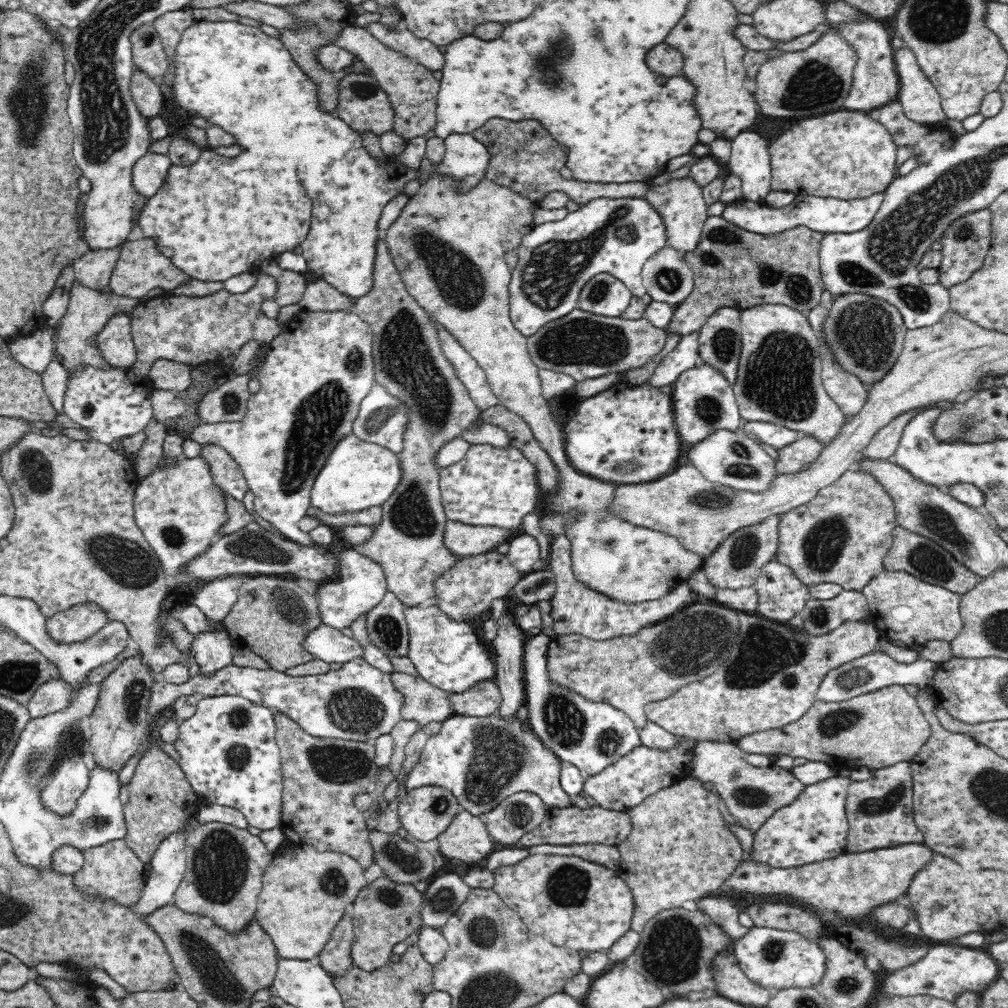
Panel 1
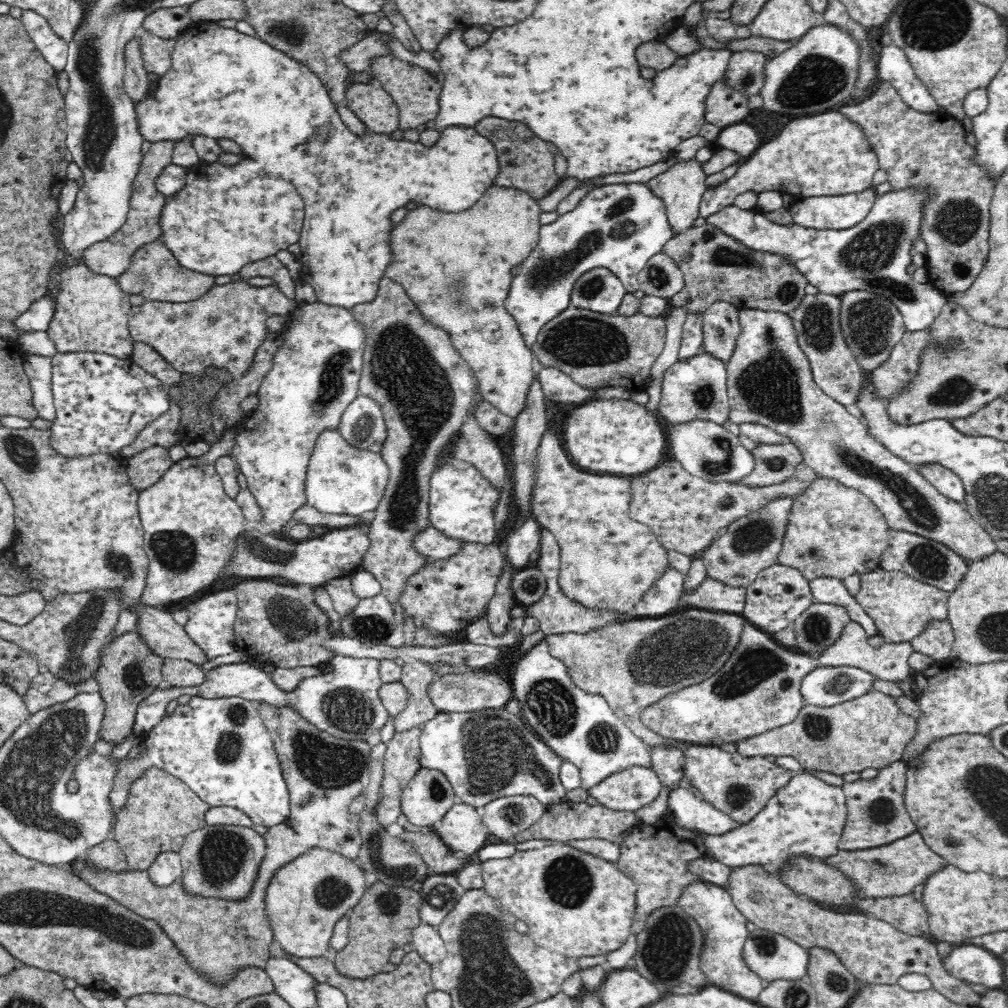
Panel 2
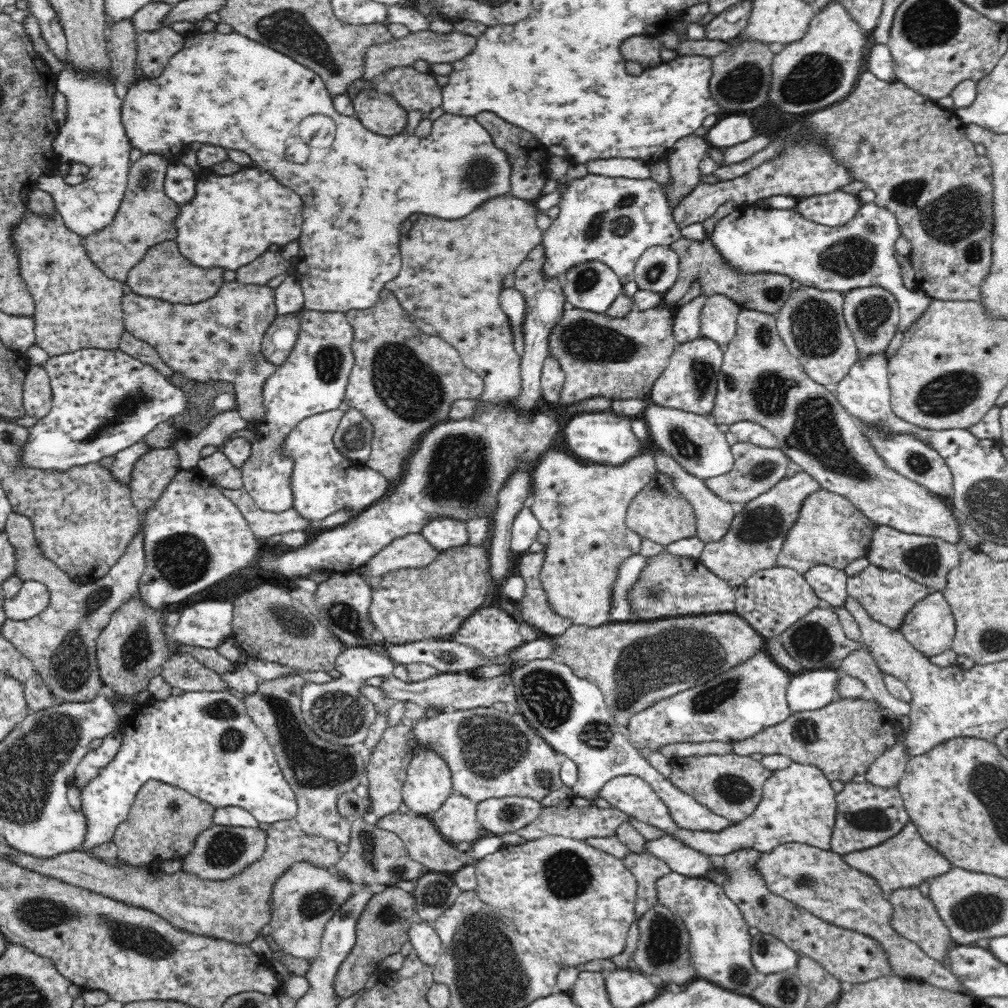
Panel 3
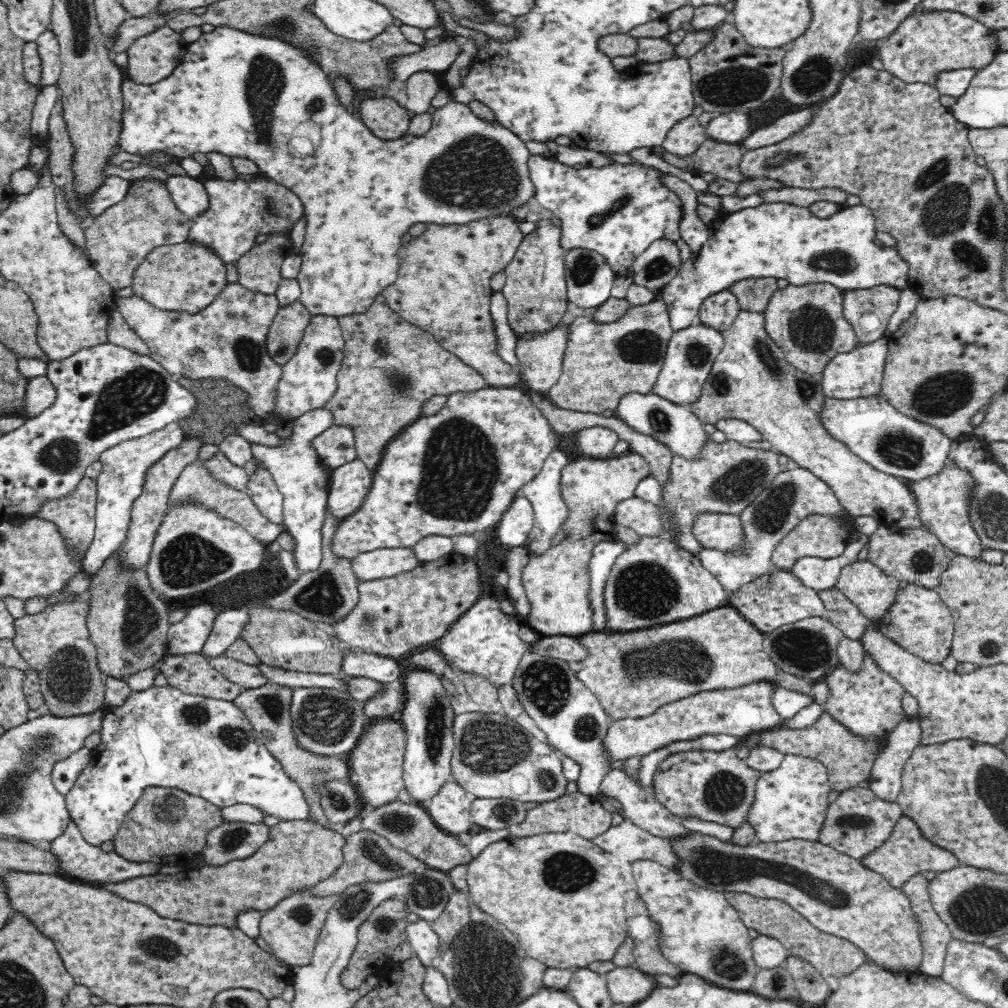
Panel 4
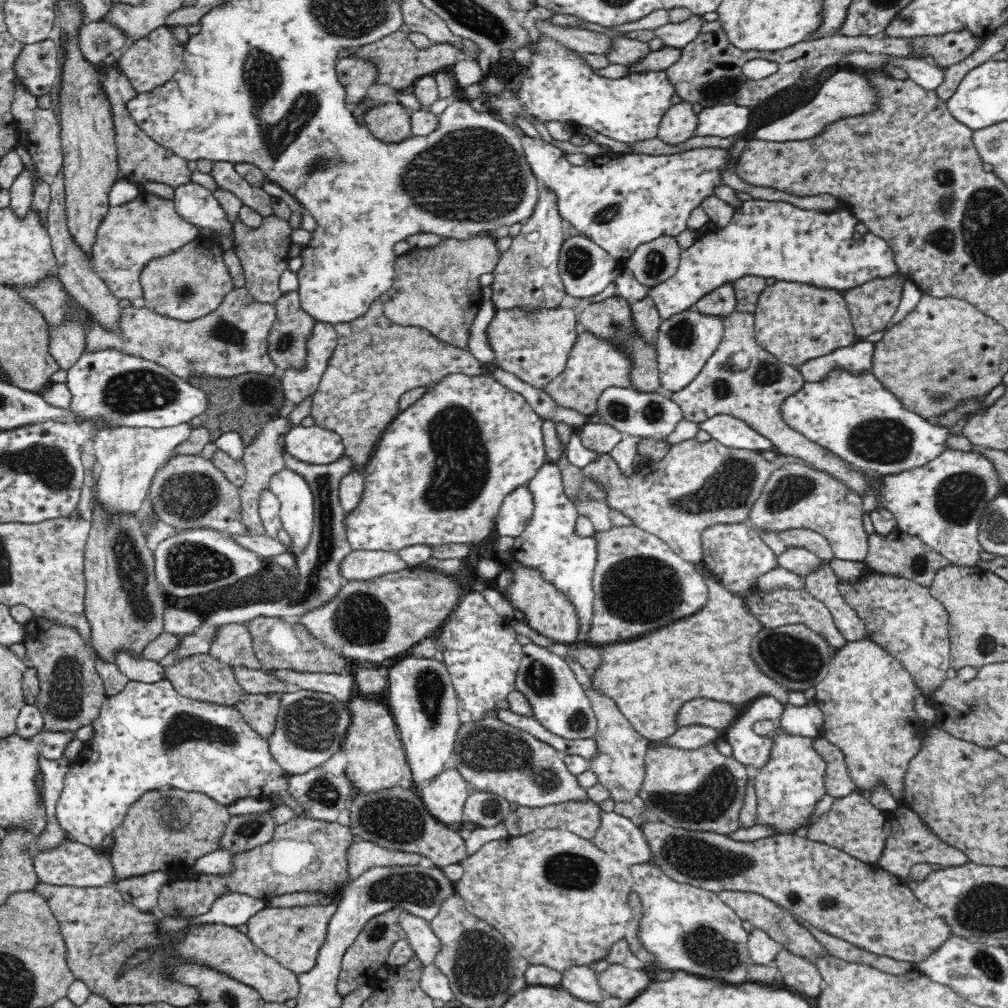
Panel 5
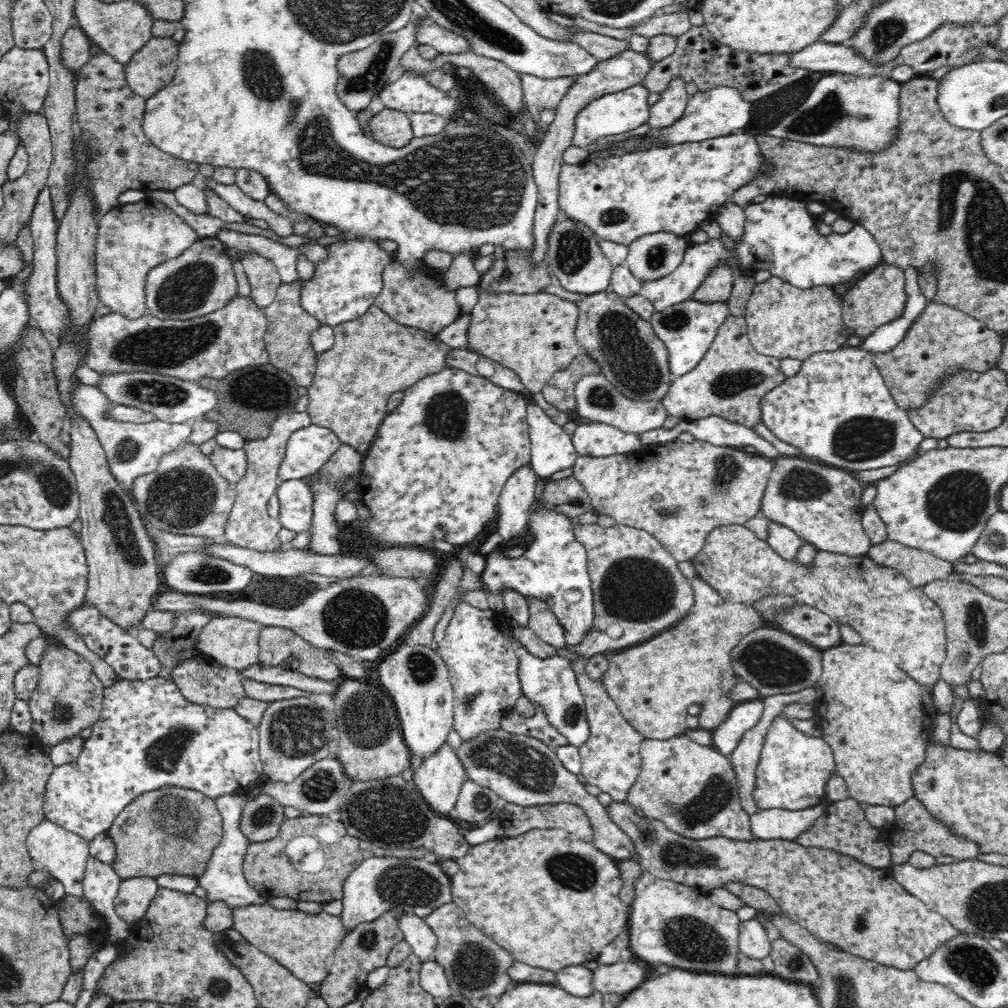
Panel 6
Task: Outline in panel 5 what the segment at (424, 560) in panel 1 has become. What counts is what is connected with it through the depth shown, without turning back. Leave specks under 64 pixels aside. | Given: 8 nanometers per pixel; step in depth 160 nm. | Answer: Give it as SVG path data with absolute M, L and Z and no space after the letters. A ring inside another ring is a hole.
M376 299L366 314L350 322L335 325L338 348L332 354L326 372L321 379L316 394L312 397L312 412L316 425L332 430L341 436L345 454L361 468L371 459L372 453L383 432L400 416L400 397L416 388L438 386L444 378L452 374L464 374L480 378L486 373L485 366L470 351L464 351L436 338L430 331L417 327L402 326L390 320L383 309L383 302Z

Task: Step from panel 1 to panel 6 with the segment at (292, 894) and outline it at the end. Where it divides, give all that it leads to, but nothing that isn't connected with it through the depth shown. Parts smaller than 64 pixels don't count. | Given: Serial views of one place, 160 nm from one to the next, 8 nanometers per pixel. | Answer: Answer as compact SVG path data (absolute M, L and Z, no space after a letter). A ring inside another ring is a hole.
M267 902L234 909L233 917L233 929L240 932L244 939L308 984L323 982L330 958L345 937L340 915L325 911L278 910Z

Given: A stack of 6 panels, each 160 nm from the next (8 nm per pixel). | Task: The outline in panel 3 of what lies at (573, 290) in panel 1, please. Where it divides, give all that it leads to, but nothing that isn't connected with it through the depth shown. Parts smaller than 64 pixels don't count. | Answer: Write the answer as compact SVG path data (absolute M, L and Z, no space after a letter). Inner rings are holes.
M588 173L582 179L571 180L558 202L560 213L551 225L542 231L541 245L544 247L542 279L563 280L565 274L574 267L590 261L604 263L620 279L622 286L635 280L638 259L646 250L655 246L668 247L682 238L681 228L674 220L672 207L660 183L653 179L633 179L607 177ZM515 286L508 287L500 293L499 301L502 310L508 315L511 322L516 351L522 354L525 348L523 324L527 315L527 302L524 295Z

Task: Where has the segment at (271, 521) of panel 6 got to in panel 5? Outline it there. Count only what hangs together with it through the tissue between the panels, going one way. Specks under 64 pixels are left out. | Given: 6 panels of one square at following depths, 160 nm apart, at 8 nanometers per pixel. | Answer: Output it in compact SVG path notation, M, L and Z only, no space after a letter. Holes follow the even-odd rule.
M287 418L273 419L268 422L258 434L253 435L251 440L247 440L246 448L243 454L243 463L245 464L246 479L244 486L239 488L241 496L241 517L242 522L247 526L247 530L256 535L266 535L266 529L262 525L259 515L259 496L269 489L269 483L272 475L284 468L285 464L282 454L282 446L285 446L285 436L288 432Z

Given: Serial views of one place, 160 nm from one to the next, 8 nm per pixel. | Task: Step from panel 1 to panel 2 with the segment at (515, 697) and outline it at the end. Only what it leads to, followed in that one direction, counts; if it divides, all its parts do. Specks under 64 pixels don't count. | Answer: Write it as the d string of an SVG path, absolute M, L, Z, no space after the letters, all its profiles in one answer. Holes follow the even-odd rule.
M505 566L496 585L496 592L488 603L486 617L489 622L489 630L492 631L494 637L505 635L512 622L510 611L515 607L517 601L511 587L511 580L517 571L512 566Z

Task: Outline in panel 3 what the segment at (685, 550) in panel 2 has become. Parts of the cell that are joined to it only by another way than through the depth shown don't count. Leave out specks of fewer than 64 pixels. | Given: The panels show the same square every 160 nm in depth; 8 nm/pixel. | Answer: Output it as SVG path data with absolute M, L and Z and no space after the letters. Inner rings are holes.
M656 471L651 482L636 495L628 505L625 521L630 530L635 530L644 539L664 547L678 540L698 537L695 508L676 489L669 474Z

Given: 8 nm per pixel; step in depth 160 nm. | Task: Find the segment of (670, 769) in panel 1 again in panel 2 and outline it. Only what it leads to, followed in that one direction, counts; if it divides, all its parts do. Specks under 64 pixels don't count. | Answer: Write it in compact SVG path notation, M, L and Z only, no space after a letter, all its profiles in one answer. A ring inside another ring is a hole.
M636 764L610 774L587 791L610 810L634 812L658 798L660 790L661 780L652 766Z

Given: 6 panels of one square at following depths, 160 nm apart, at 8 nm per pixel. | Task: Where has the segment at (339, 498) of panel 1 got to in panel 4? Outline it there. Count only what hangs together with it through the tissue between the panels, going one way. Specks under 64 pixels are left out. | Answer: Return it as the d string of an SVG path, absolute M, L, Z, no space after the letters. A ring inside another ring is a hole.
M312 410L294 420L291 434L280 438L278 446L251 443L253 460L260 461L271 472L283 495L283 524L294 537L295 549L292 552L300 573L318 570L323 559L322 527L327 517L334 468L319 456L313 447L313 440L334 425L336 423L331 411Z

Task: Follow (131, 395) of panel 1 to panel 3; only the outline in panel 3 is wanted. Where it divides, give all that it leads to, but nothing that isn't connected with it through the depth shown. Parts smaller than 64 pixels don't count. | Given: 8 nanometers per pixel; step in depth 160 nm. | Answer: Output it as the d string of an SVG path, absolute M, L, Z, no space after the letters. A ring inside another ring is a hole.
M83 349L50 357L44 364L52 392L52 410L29 428L30 436L23 446L23 462L40 470L68 470L70 466L99 462L106 456L143 440L160 422L171 420L184 413L186 397L183 390L172 386L158 370L152 369L125 354L124 351Z

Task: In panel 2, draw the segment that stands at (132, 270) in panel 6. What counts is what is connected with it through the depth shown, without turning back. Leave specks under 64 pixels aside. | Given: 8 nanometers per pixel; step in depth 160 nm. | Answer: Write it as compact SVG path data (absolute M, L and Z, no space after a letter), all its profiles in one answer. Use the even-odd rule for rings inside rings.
M159 140L159 142L152 143L150 150L143 154L139 171L132 183L133 189L131 190L130 208L126 222L116 234L106 240L95 242L82 252L82 261L93 273L115 278L124 274L128 264L130 264L132 254L143 244L154 242L160 237L158 218L160 210L166 202L166 196L156 191L154 178L162 172L165 166L171 163L174 146L175 144L169 140Z

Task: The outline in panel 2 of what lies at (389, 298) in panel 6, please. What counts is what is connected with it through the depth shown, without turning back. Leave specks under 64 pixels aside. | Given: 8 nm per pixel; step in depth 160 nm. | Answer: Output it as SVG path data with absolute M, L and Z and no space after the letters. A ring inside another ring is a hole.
M496 184L490 186L488 190L484 190L484 194L476 200L470 208L462 210L462 212L444 212L426 206L425 204L419 204L413 209L408 210L404 220L398 224L393 225L392 234L390 234L390 251L392 251L392 257L388 262L385 276L391 278L394 282L400 283L407 295L414 301L419 312L425 316L428 322L431 322L434 326L440 327L448 333L451 339L452 345L455 350L459 352L462 359L472 368L475 378L482 391L483 398L486 401L498 408L498 411L502 414L510 416L512 419L518 418L524 410L526 410L528 392L532 390L532 384L538 380L536 372L534 372L534 366L532 366L533 352L528 349L528 346L524 342L524 337L518 328L516 319L507 311L505 307L505 298L507 297L513 276L512 268L520 265L520 262L528 256L528 252L538 244L541 208L539 207L538 201L532 198L527 192L518 190L517 188L498 186Z

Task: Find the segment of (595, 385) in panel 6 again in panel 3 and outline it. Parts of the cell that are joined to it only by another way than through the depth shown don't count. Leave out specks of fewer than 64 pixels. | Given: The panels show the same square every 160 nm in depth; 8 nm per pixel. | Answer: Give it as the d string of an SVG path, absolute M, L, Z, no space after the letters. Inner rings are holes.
M650 402L650 405L641 412L651 437L661 450L670 455L686 472L700 478L716 478L724 476L734 466L734 455L730 444L726 441L726 433L720 431L719 426L709 416L698 416L690 412L671 410L657 406Z

